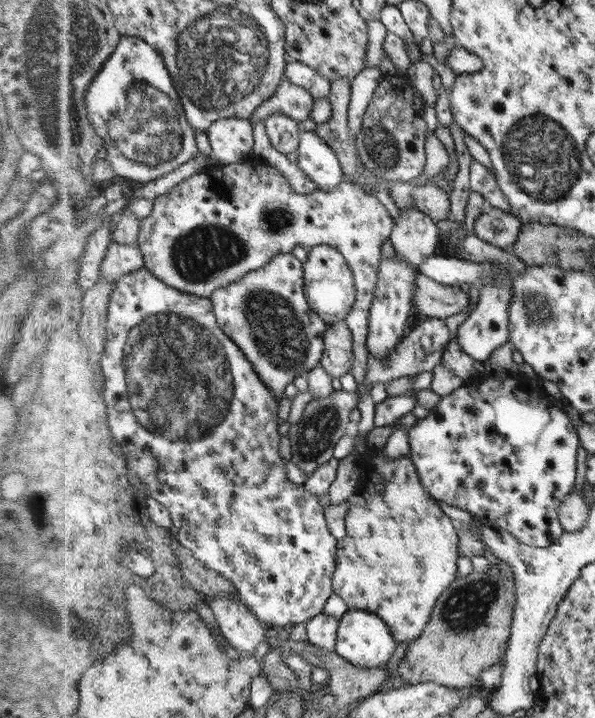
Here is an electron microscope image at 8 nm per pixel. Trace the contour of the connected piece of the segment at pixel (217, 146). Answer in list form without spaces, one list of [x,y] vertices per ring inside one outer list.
[[[220,119],[210,127],[208,137],[213,148],[210,157],[221,164],[242,163],[253,157],[256,140],[252,119]]]

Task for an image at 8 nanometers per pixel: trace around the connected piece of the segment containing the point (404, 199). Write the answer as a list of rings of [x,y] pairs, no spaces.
[[[409,181],[387,182],[388,191],[398,208],[418,207],[435,221],[452,217],[449,193],[437,185],[414,186]]]

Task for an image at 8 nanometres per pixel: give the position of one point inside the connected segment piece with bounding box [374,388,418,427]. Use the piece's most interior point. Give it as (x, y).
(388, 412)

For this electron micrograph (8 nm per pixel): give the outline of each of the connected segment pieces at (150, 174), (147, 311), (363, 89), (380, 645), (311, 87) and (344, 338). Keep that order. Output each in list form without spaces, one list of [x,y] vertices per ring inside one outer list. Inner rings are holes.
[[[123,36],[116,52],[90,85],[86,100],[87,110],[98,132],[105,138],[117,176],[145,185],[172,174],[180,166],[187,166],[188,162],[191,163],[199,155],[196,128],[188,119],[183,96],[175,86],[174,79],[167,61],[152,44],[136,36]]]
[[[148,267],[126,274],[117,281],[108,305],[107,345],[101,365],[105,374],[105,396],[109,406],[110,427],[113,436],[127,455],[127,468],[133,476],[146,484],[149,497],[159,501],[170,512],[178,540],[189,548],[208,568],[224,575],[234,583],[242,599],[255,611],[260,620],[270,626],[288,624],[308,624],[310,619],[319,615],[334,594],[333,576],[337,567],[338,539],[331,532],[320,498],[311,496],[304,484],[295,484],[288,478],[286,460],[280,454],[280,398],[264,382],[250,357],[224,332],[216,316],[215,304],[211,297],[204,297],[179,288],[174,288],[160,279]]]
[[[374,66],[364,69],[364,72],[360,72],[352,78],[349,119],[351,120],[351,134],[354,138],[358,138],[368,103],[370,103],[383,76],[384,74],[380,72],[379,66]]]
[[[349,609],[342,619],[339,619],[335,652],[351,661],[352,665],[362,667],[380,667],[387,664],[397,647],[388,625],[376,613],[364,609]]]
[[[291,60],[287,68],[287,80],[297,86],[306,88],[317,100],[327,99],[331,93],[331,82],[323,73],[316,71],[311,65]]]
[[[344,319],[328,324],[326,340],[328,348],[320,364],[332,378],[340,378],[352,370],[354,362],[353,336]]]

